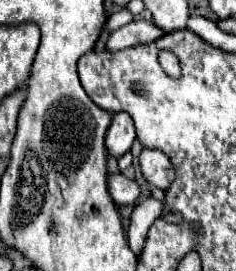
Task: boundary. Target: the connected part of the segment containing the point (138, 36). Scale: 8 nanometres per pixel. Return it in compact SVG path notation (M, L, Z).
M137 19L131 21L129 25L113 31L107 39L107 51L115 53L121 49L127 49L131 45L137 43L151 43L155 39L159 39L163 35L163 31L153 23L153 21L145 21L145 19Z

